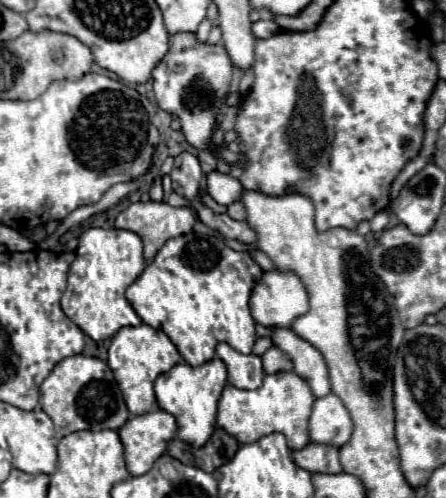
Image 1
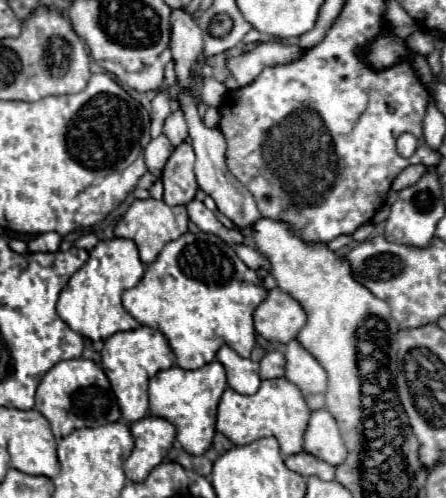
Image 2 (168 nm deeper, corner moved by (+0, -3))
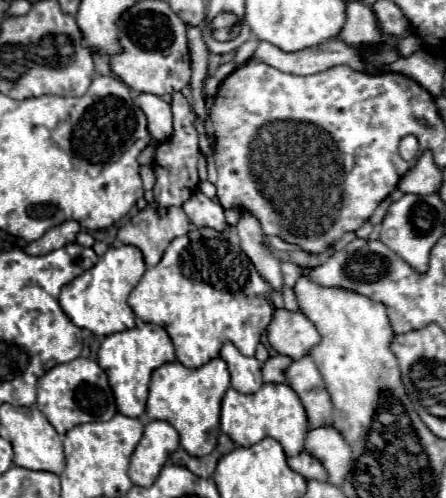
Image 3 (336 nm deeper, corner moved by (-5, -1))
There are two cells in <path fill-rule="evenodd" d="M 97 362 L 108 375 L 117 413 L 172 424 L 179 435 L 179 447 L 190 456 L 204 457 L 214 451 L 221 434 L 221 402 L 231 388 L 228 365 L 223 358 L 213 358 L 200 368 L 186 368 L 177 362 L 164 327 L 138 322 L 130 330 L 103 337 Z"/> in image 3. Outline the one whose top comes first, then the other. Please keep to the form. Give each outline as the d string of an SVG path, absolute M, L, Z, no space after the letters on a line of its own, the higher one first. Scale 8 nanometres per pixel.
M138 322L134 328L102 338L97 362L108 375L117 413L129 418L144 418L152 373L164 364L175 362L175 348L168 331L156 324Z
M213 358L196 369L186 368L177 361L164 364L152 373L145 418L172 424L179 435L179 447L190 456L207 456L217 446L221 434L221 402L230 388L230 373L223 358Z

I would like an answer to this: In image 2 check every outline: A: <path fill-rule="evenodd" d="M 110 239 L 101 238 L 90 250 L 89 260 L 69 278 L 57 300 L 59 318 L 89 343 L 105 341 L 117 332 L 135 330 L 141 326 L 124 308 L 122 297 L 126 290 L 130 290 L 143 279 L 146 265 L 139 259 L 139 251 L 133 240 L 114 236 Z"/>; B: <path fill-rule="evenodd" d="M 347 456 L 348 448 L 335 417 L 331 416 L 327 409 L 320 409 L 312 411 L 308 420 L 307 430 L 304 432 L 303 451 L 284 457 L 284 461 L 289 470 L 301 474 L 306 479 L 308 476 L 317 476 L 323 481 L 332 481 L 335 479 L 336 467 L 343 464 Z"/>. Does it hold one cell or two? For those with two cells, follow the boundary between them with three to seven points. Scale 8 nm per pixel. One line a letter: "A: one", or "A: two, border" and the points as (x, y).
A: one
B: two, border (303, 451), (309, 452), (335, 467)

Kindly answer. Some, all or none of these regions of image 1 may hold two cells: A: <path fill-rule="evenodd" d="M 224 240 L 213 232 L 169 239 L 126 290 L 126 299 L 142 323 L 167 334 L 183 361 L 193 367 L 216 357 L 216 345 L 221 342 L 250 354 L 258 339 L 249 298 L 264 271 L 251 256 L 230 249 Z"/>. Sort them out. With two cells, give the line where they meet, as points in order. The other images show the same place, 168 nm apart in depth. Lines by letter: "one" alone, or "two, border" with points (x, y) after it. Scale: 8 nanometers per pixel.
A: one

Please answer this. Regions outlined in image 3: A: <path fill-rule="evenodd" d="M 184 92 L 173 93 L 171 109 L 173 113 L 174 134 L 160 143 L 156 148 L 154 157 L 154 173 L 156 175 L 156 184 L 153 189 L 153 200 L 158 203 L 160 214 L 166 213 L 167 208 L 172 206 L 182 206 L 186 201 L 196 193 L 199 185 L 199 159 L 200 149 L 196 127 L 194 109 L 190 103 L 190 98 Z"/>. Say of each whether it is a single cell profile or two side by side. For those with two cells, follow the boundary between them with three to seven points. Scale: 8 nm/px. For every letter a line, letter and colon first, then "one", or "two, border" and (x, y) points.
A: one

